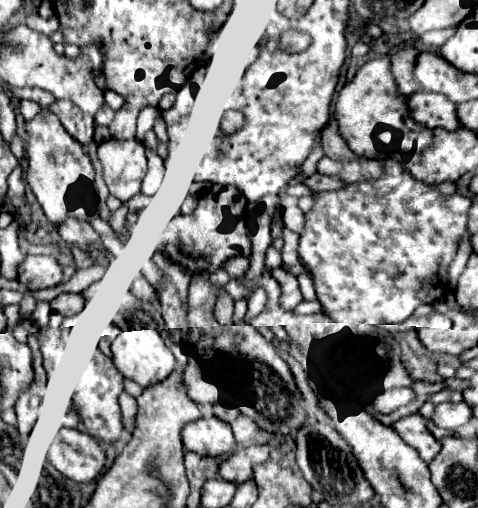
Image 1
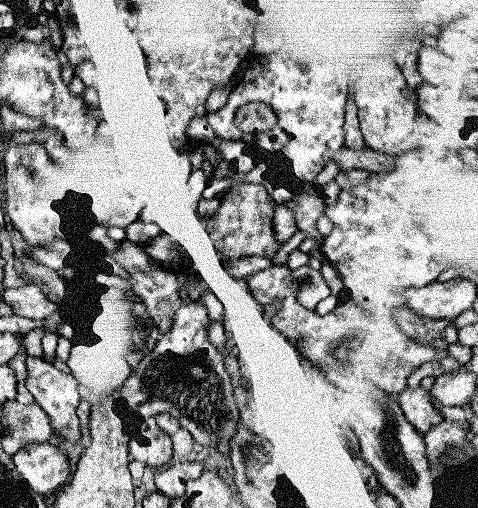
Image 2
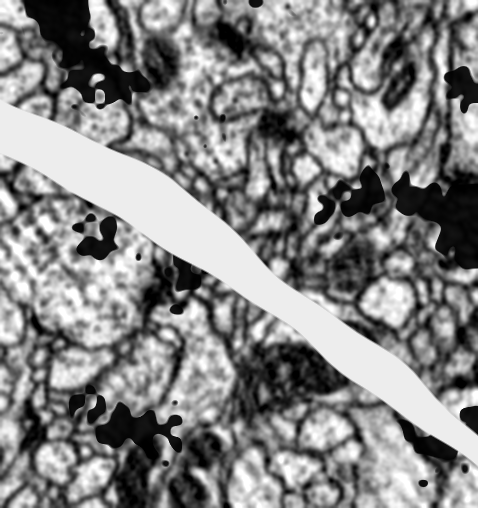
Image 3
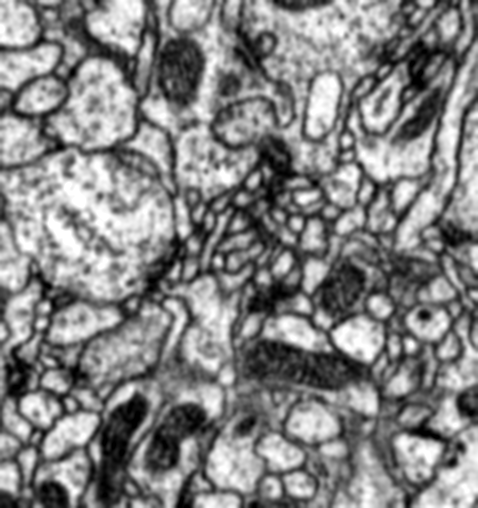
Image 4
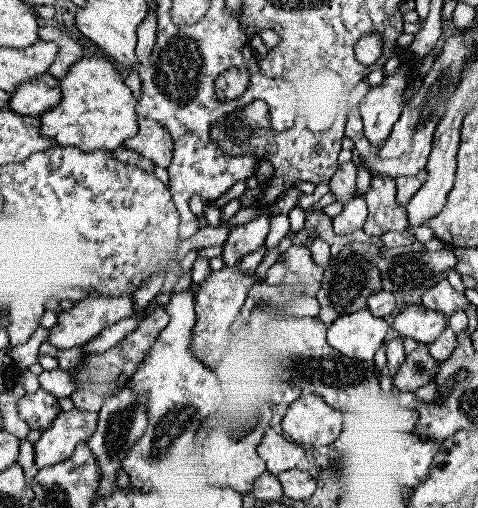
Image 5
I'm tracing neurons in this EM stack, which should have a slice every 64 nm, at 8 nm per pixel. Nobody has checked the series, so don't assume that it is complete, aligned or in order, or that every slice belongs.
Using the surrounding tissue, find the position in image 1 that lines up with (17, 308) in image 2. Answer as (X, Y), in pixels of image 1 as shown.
(20, 279)

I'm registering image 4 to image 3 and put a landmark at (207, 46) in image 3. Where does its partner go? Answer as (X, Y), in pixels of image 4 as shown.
(225, 61)

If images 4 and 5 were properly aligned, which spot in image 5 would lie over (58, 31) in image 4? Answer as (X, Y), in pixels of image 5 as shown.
(58, 31)

